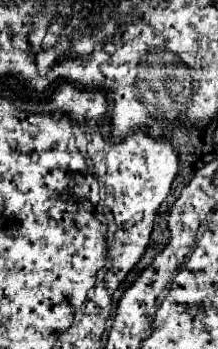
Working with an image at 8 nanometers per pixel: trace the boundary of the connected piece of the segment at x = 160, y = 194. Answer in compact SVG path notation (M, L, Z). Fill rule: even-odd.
M89 131L87 139L87 155L93 161L93 173L103 185L107 195L105 205L113 211L119 225L119 229L113 233L109 257L111 261L127 263L117 267L117 273L109 275L127 275L129 269L139 263L149 245L157 209L169 195L171 183L179 173L179 151L169 139L157 139L145 131L133 131L119 143L107 141L99 131Z

